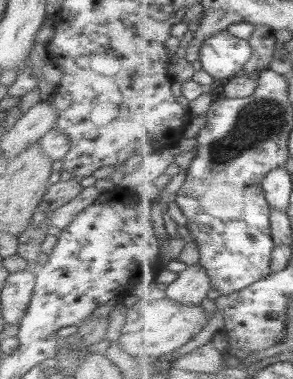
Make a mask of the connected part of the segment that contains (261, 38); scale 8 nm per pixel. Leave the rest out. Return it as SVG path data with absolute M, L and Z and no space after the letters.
M264 24L254 25L254 31L250 36L250 43L253 47L253 55L250 62L246 64L244 73L254 72L254 70L265 70L271 66L276 45L276 36L273 36L273 29Z

